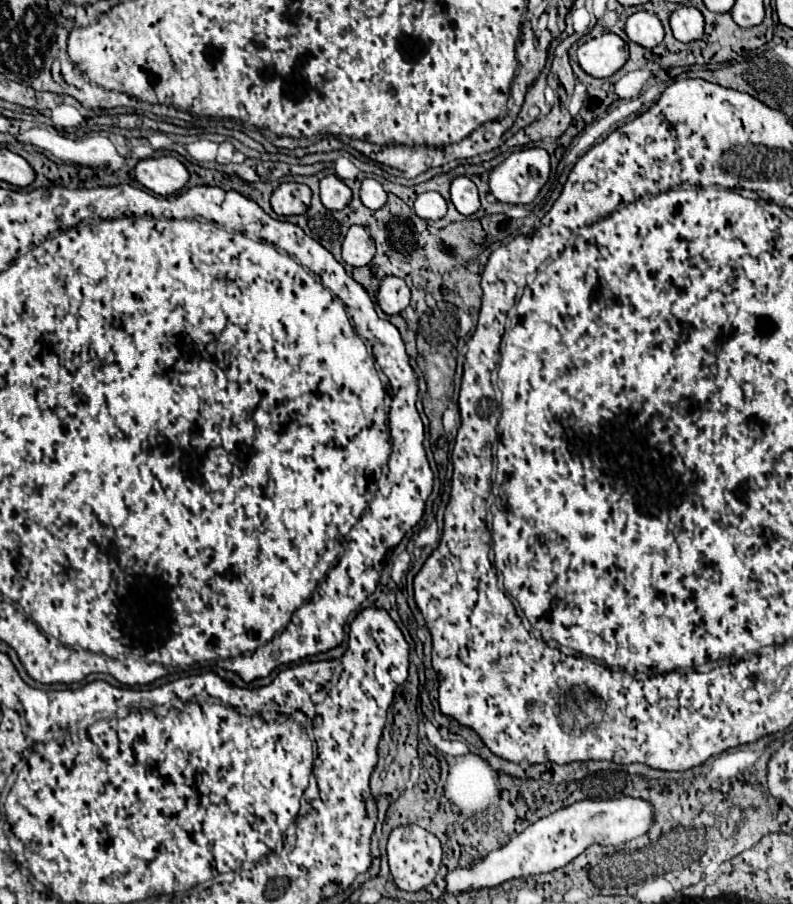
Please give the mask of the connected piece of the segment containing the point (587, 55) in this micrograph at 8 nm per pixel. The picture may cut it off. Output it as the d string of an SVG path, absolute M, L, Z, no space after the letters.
M604 32L578 48L578 64L594 78L608 78L616 74L626 60L626 42L614 32Z

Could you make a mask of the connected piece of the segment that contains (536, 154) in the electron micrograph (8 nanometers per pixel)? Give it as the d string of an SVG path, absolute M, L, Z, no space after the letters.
M538 146L522 148L492 170L490 192L506 204L530 204L548 182L548 176L548 152Z

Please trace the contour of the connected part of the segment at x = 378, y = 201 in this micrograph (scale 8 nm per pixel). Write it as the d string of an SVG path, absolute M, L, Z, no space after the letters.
M366 178L362 182L362 188L360 188L360 198L362 198L362 204L368 206L370 210L378 210L386 204L386 190L382 188L382 184L378 180L372 180L372 178Z

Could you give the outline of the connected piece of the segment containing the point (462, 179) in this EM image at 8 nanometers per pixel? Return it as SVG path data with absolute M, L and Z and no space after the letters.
M458 176L452 180L452 188L450 188L450 194L452 194L452 202L456 206L456 210L464 216L470 216L474 214L478 208L480 208L480 198L478 198L478 188L476 184L466 178L466 176Z

